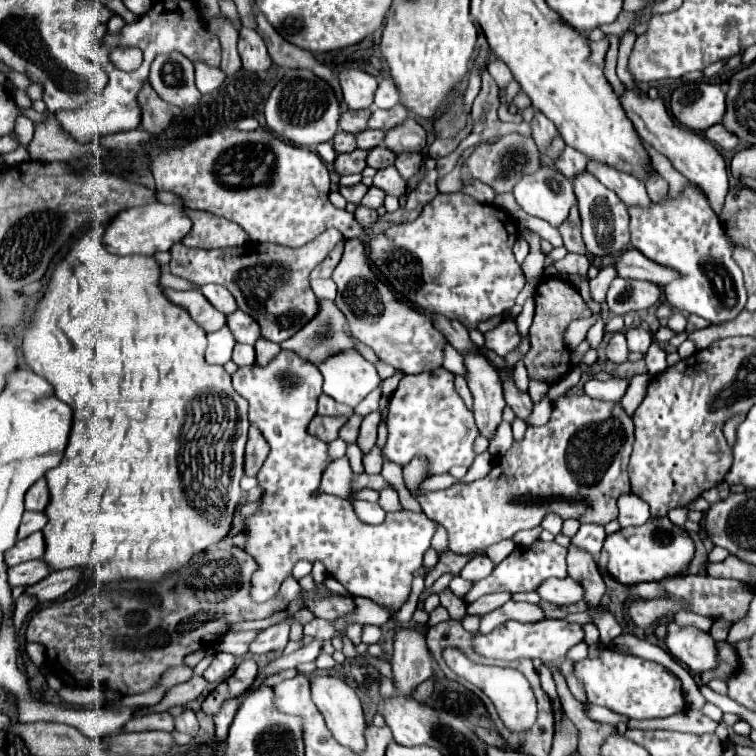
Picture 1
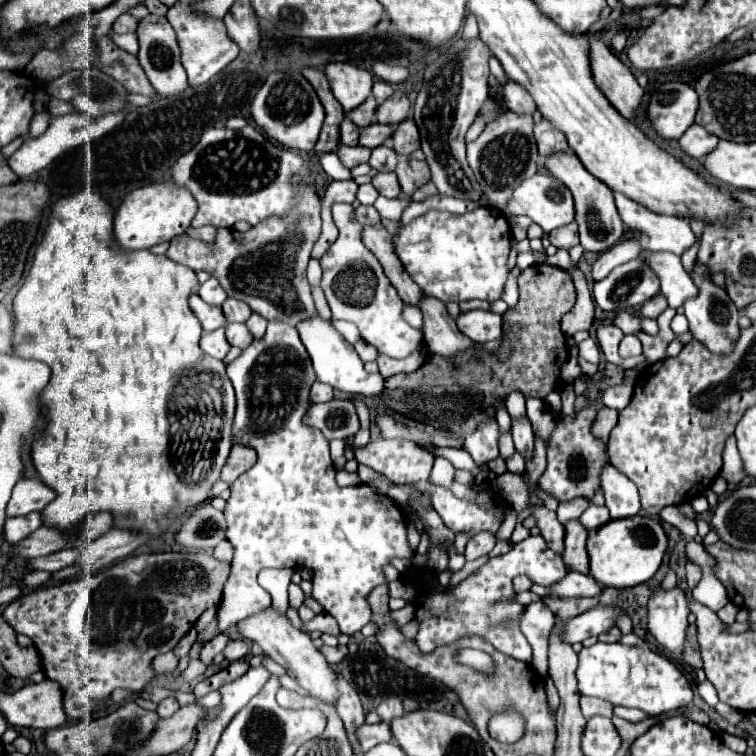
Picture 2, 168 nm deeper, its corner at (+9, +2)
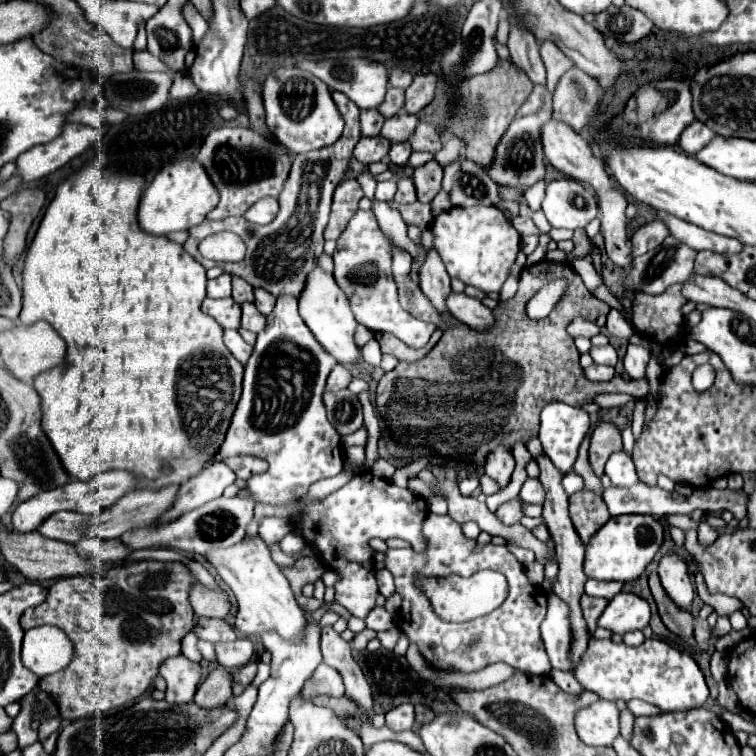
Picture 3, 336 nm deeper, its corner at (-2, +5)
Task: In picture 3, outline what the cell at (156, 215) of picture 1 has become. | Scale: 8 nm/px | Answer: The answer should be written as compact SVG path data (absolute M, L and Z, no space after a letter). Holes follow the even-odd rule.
M180 159L162 167L154 181L146 187L138 209L138 221L140 227L152 235L168 235L172 231L190 229L204 221L206 215L218 205L218 201L218 189L208 179L204 167L196 163L196 159Z

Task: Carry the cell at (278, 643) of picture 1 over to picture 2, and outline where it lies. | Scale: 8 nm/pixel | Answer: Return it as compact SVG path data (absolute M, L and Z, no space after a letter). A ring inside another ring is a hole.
M231 640L225 648L225 656L229 660L239 660L243 658L243 640Z

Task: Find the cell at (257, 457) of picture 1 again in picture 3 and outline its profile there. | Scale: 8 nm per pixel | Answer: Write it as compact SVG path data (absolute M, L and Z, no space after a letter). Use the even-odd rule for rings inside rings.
M232 457L232 459L226 459L224 461L234 473L236 473L236 479L242 479L242 481L248 481L252 475L258 475L258 473L264 473L268 469L268 463L264 463L264 459L260 457Z

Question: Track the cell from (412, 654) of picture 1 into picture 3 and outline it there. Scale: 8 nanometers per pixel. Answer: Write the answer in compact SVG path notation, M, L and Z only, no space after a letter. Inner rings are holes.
M404 703L404 705L390 709L386 713L386 727L390 727L396 733L412 729L414 727L414 705Z

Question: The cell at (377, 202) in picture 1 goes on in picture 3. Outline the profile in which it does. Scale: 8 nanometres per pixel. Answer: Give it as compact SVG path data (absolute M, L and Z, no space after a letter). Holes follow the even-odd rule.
M394 179L382 181L376 187L376 199L380 199L380 201L392 201L394 193L396 193L396 181Z

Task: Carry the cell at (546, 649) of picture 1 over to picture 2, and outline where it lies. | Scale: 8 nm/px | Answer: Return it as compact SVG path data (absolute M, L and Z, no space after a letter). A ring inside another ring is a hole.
M597 606L593 610L587 610L581 616L571 618L569 622L563 624L559 636L563 642L567 644L575 644L575 642L583 642L589 636L599 636L601 632L609 630L611 626L615 626L617 616L621 614L621 608L605 608L605 606Z

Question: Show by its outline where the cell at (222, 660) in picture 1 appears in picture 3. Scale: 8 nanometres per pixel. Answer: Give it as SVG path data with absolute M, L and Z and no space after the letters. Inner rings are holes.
M196 617L194 619L194 633L200 639L206 639L210 643L234 641L236 639L234 627L230 623L226 623L224 619L202 619L202 617Z

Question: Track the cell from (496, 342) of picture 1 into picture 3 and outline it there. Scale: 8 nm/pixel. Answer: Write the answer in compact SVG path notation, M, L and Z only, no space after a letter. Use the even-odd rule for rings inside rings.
M452 291L446 297L446 307L448 307L448 311L452 311L452 315L456 315L458 321L468 323L470 327L474 327L478 331L484 331L484 329L492 327L492 323L494 323L492 311L486 305L482 305L478 299L468 297L466 293Z

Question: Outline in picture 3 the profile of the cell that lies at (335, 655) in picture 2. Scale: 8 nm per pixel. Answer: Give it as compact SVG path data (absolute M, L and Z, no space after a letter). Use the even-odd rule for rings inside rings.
M366 627L362 633L358 633L358 635L354 637L354 641L352 641L352 649L354 649L354 651L362 651L362 649L366 649L368 641L374 639L374 637L376 637L376 631L372 631L372 629Z

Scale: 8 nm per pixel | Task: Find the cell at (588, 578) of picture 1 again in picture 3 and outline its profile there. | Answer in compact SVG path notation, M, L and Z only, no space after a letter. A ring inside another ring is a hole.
M582 489L570 497L570 519L582 543L588 543L588 539L610 519L610 513L600 495Z

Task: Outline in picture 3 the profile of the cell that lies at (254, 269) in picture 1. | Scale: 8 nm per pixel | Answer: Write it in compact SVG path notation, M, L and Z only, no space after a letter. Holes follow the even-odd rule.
M332 91L332 99L338 105L338 109L346 121L344 133L334 145L328 145L328 147L316 149L316 151L308 151L308 153L300 153L294 157L290 175L284 183L284 191L278 197L278 201L280 201L278 217L270 225L252 225L244 217L230 217L230 219L220 219L220 221L204 219L200 225L190 229L190 237L184 243L184 249L198 263L202 263L206 269L210 269L212 265L220 265L226 273L240 275L252 287L262 287L262 289L270 291L272 295L282 295L282 293L292 293L296 297L300 295L300 291L304 289L304 277L308 275L308 271L312 267L318 265L318 257L322 255L322 245L324 245L322 231L328 223L334 189L344 179L344 173L352 159L352 151L362 137L360 119L358 119L360 109L346 95L340 95L338 91ZM218 231L232 231L232 233L240 235L240 239L248 247L244 261L216 263L216 261L208 261L200 255L198 243L206 235L212 235Z

